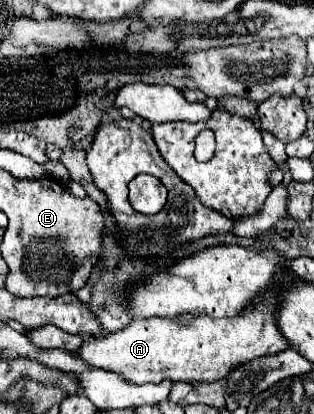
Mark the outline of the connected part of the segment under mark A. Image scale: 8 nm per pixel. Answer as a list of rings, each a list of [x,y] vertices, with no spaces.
[[[267,294],[247,314],[235,316],[235,318],[215,320],[215,318],[199,316],[199,318],[173,318],[173,320],[167,320],[167,318],[133,320],[129,326],[125,326],[119,332],[109,334],[107,338],[85,340],[81,348],[73,352],[73,356],[81,358],[89,368],[113,370],[123,380],[133,382],[133,384],[149,384],[149,382],[159,384],[163,380],[173,380],[173,382],[179,380],[179,382],[189,382],[189,384],[191,382],[217,382],[217,380],[227,378],[227,374],[231,374],[231,370],[235,370],[237,366],[247,364],[261,356],[279,354],[281,350],[289,346],[275,326],[275,318],[273,318],[275,304],[277,304],[277,296]]]

